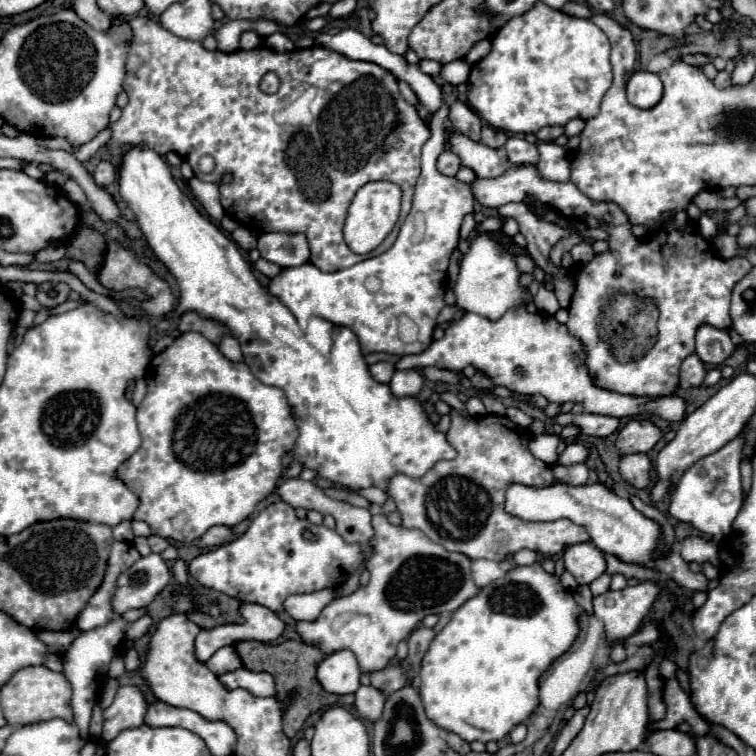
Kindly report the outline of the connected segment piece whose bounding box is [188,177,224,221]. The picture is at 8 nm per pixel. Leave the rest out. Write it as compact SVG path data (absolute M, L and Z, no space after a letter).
M192 177L190 181L190 187L192 187L192 193L194 197L204 205L204 209L208 211L208 215L212 219L222 219L224 217L224 209L220 205L220 191L214 183L206 183L206 181L200 181L196 177Z

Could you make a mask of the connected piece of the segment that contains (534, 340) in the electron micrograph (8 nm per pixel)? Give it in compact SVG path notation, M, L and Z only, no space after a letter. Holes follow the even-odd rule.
M514 307L508 309L498 321L490 321L484 319L476 313L464 313L462 319L452 321L446 331L444 337L438 341L432 341L432 345L418 355L406 355L400 357L400 361L396 363L396 369L422 369L422 367L442 367L442 369L450 369L450 371L462 371L464 367L472 365L480 371L484 371L488 377L492 377L492 381L496 385L504 385L510 391L516 393L526 393L526 395L544 395L548 401L554 403L582 403L584 405L584 413L596 413L596 415L608 415L608 417L634 417L638 413L652 413L658 415L662 419L668 421L682 421L684 419L684 401L680 397L658 397L658 399L648 399L648 397L630 397L630 395L620 395L620 393L612 393L606 389L600 389L592 383L586 367L584 367L584 349L582 343L572 337L566 329L566 325L560 325L554 317L544 315L544 313L528 313L524 307ZM516 367L522 367L522 373L516 373Z

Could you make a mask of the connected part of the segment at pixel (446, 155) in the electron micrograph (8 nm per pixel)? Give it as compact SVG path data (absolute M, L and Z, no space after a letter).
M444 151L444 153L438 157L436 169L438 169L442 175L454 177L456 171L460 169L460 159L456 159L456 155L452 155L452 151Z

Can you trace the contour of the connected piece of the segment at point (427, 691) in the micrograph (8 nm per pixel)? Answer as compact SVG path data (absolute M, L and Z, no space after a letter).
M534 563L534 565L528 565L528 567L518 567L516 565L516 567L512 567L508 571L506 579L502 579L502 581L504 583L500 583L500 585L486 585L486 587L482 587L478 591L478 595L474 595L462 607L458 607L452 613L452 617L446 623L446 627L434 637L428 653L422 659L422 669L420 669L420 681L422 683L420 683L418 689L420 689L420 697L424 699L424 709L426 709L428 719L434 721L438 727L442 727L446 731L452 731L452 733L460 735L468 743L470 741L482 741L482 743L500 741L500 739L504 739L512 731L512 727L516 727L518 723L524 723L532 715L532 711L538 707L538 703L540 703L540 699L538 699L538 679L540 679L540 675L552 665L552 661L556 661L560 655L564 655L570 649L570 645L574 643L574 639L580 633L578 617L582 613L582 607L574 601L574 593L564 589L560 579L556 575L546 573L540 567L540 563Z

